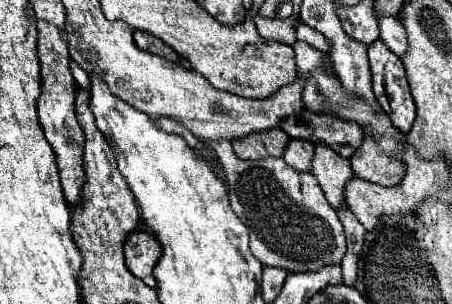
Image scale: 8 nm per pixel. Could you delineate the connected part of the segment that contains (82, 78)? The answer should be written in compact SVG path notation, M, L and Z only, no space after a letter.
M71 61L71 71L73 71L73 77L77 79L77 85L79 85L81 89L87 89L87 91L89 91L89 87L91 87L89 75L87 75L77 63L73 63L73 61Z

